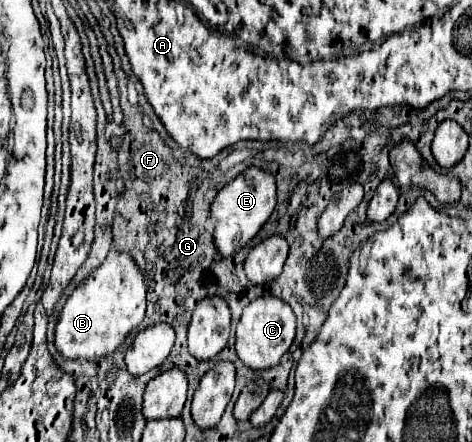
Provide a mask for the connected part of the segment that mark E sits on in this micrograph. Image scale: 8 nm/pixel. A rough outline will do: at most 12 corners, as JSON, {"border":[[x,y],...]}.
{"border":[[245,169],[211,205],[213,237],[231,257],[275,207],[275,177]]}

